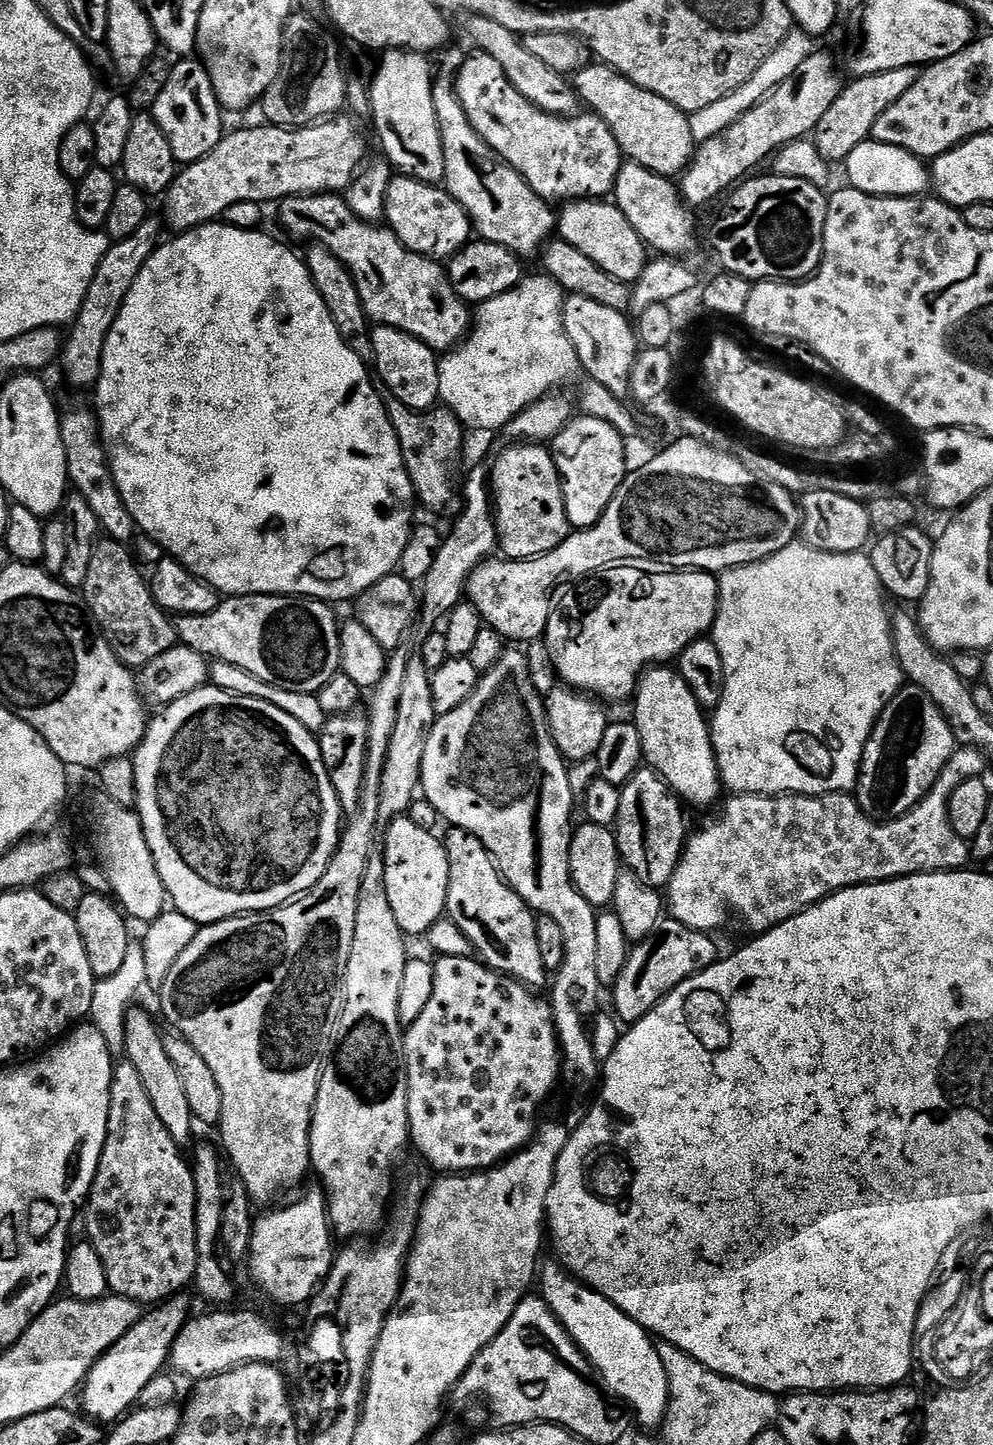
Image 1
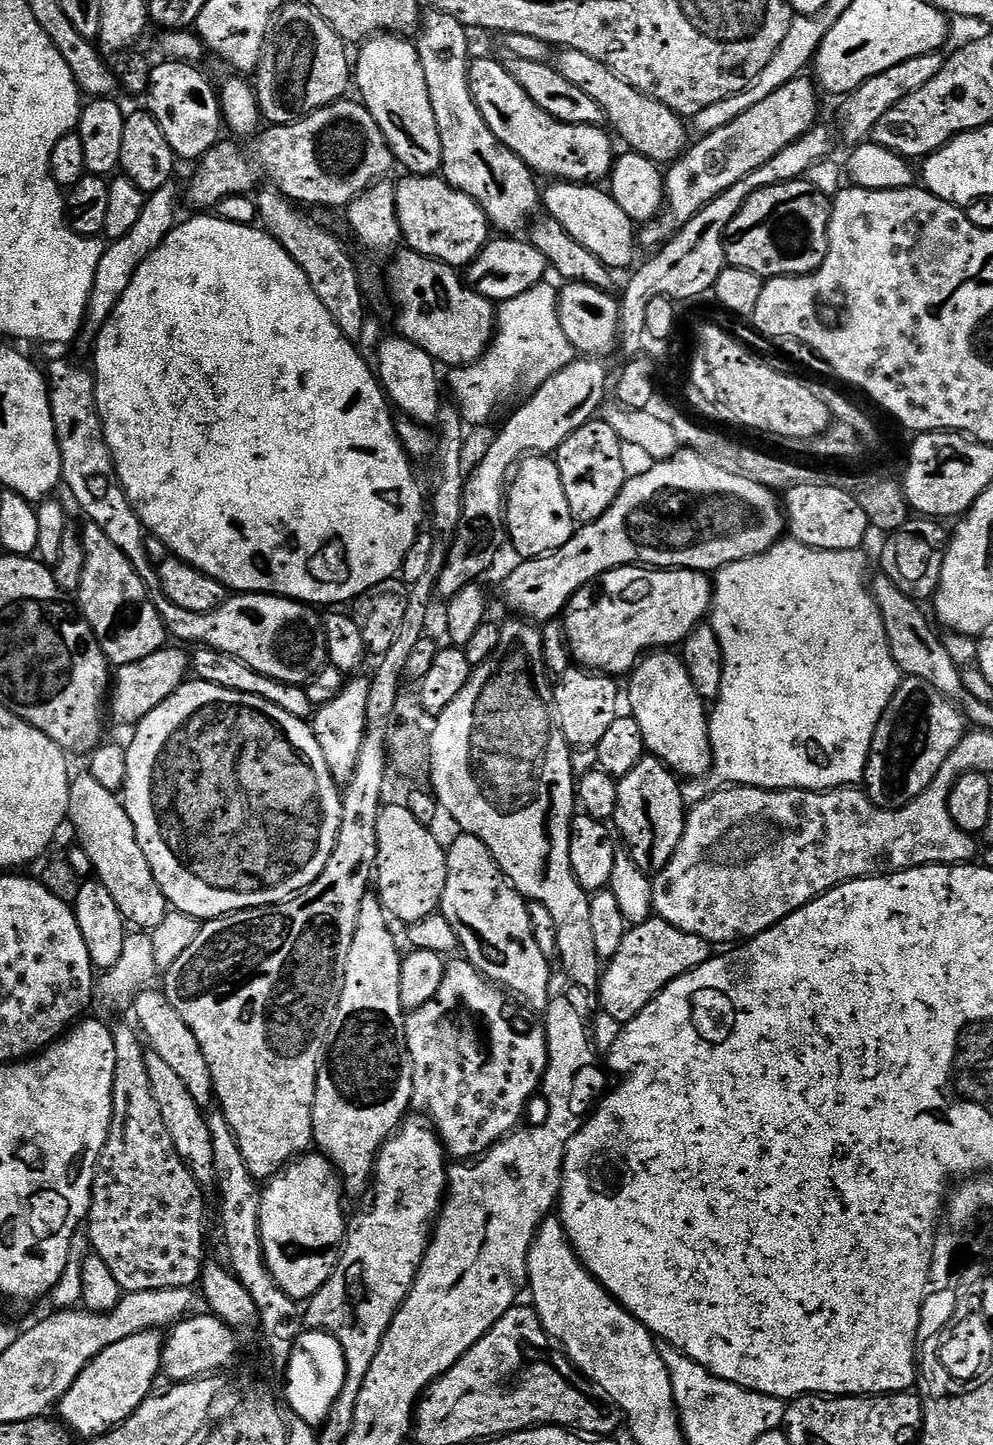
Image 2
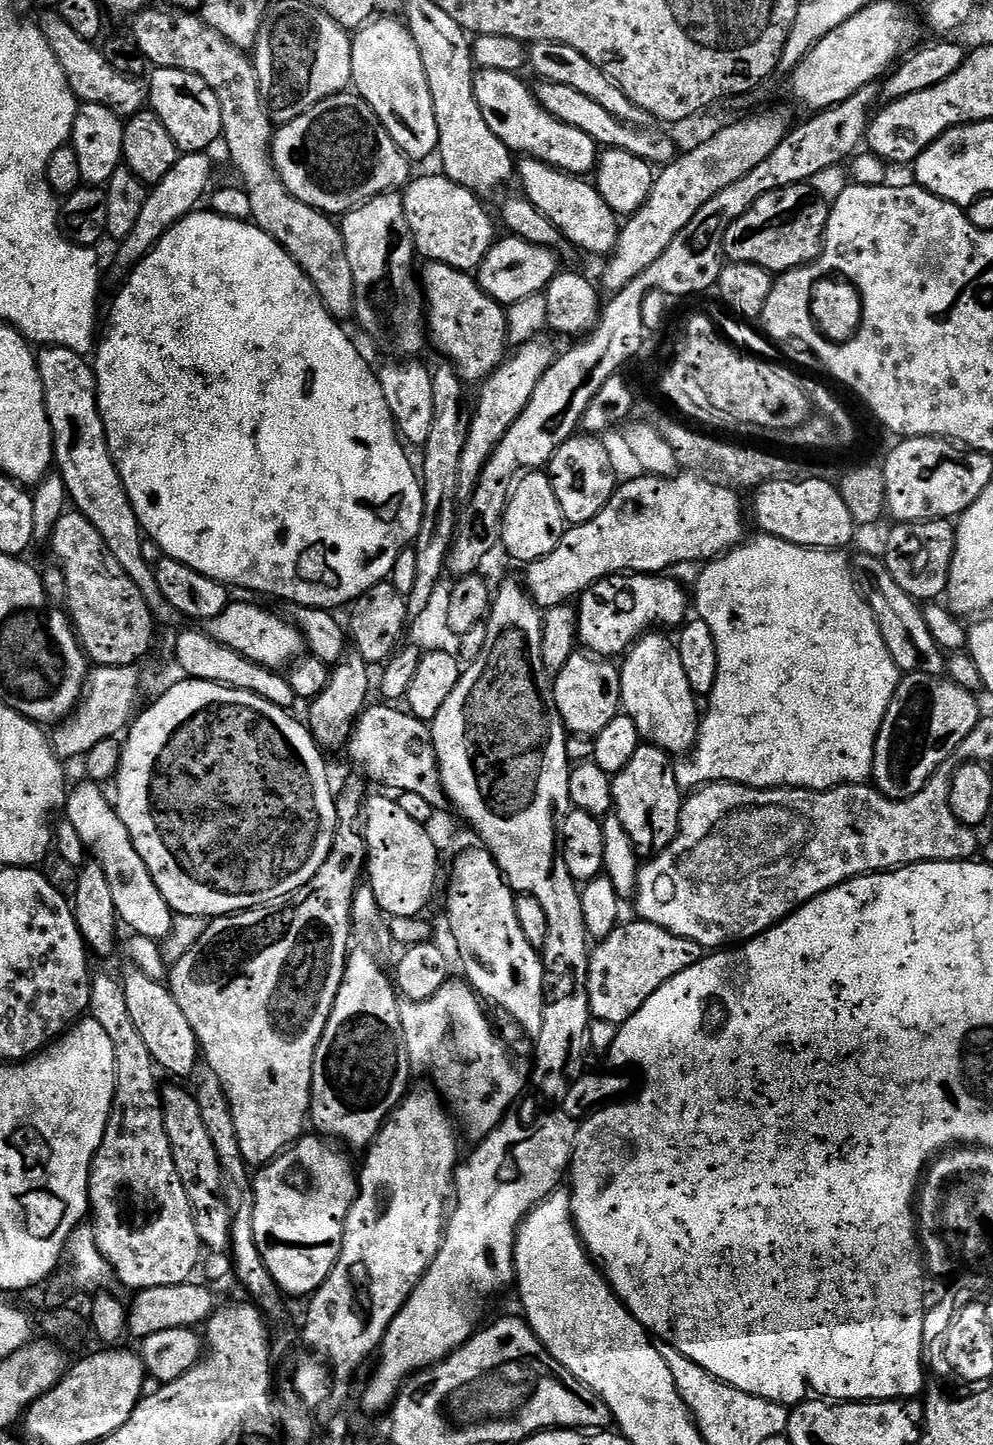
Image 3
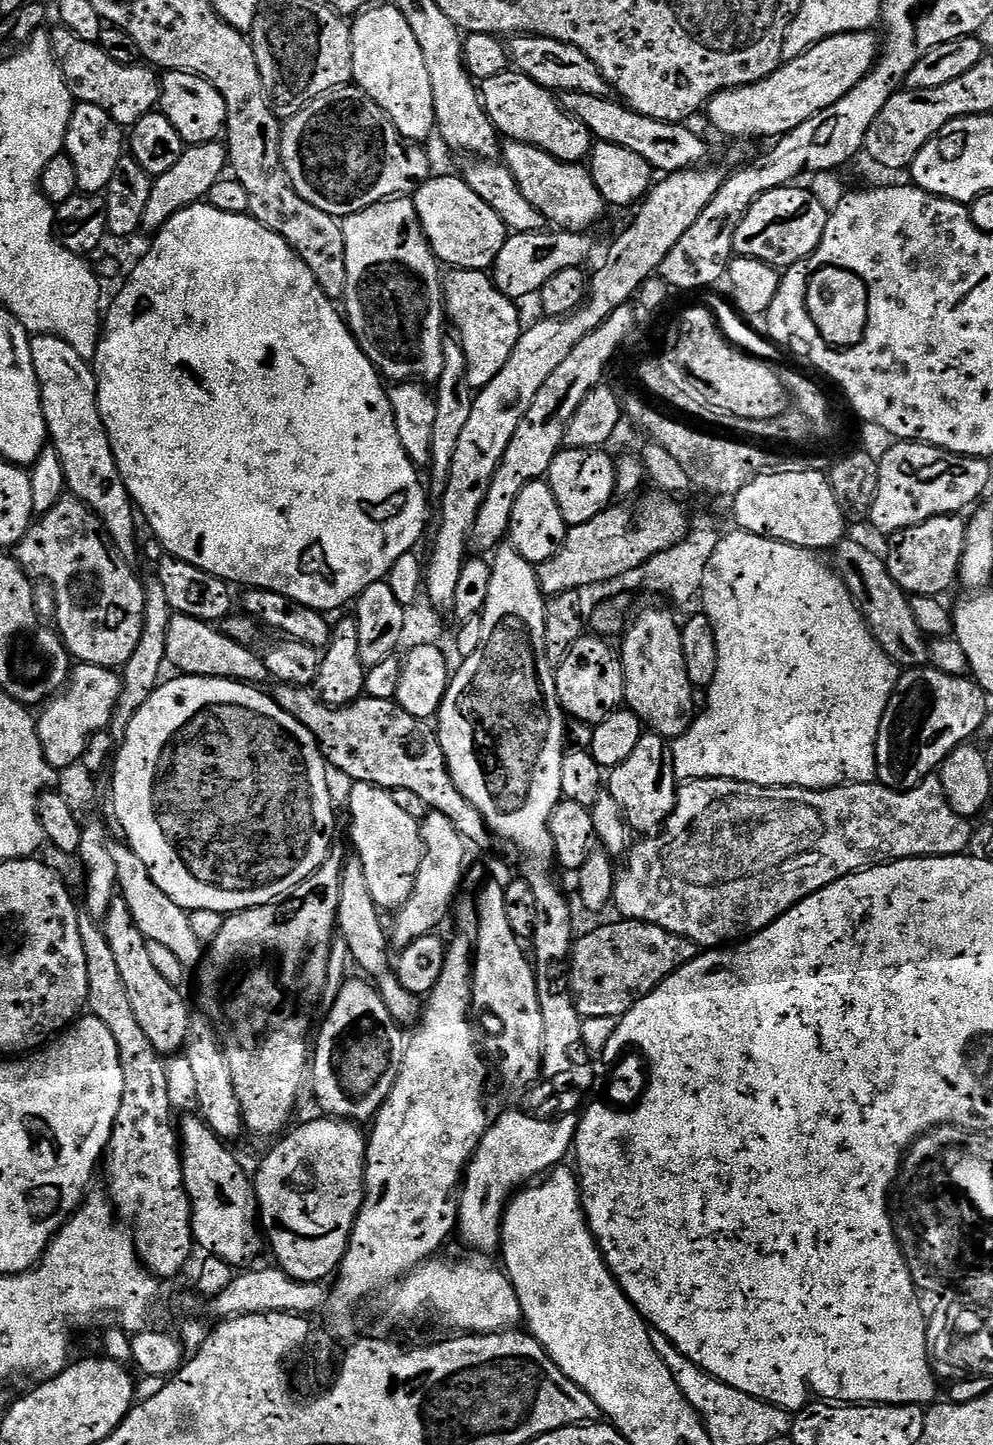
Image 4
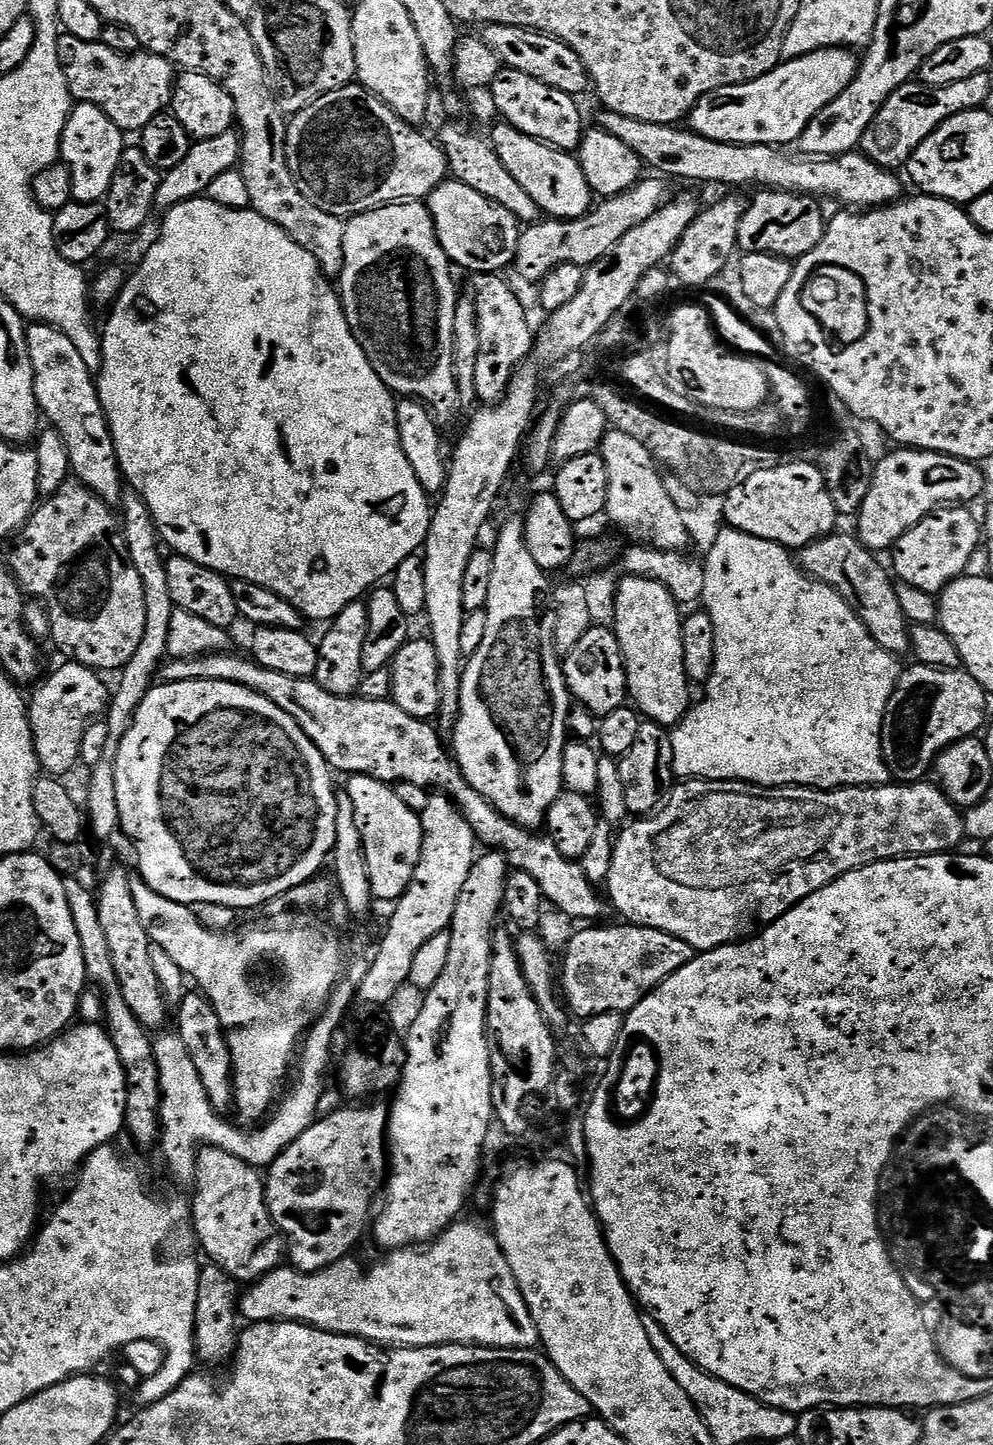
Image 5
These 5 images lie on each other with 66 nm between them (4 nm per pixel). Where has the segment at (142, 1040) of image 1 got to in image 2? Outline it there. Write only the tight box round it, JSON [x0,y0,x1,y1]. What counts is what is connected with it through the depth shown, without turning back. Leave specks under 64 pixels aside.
[145,1051,216,1186]

